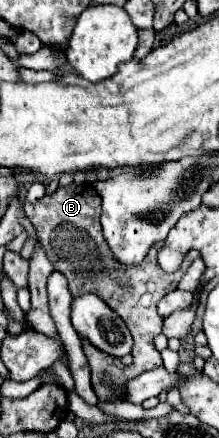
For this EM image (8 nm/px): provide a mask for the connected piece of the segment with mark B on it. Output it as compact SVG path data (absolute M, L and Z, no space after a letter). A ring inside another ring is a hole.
M88 183L84 185L68 185L68 187L58 187L52 195L46 195L44 199L40 199L36 205L30 205L30 203L24 203L24 211L28 213L28 219L32 221L32 225L36 227L38 231L38 241L40 245L44 247L44 251L48 253L48 259L52 261L54 269L64 273L64 277L68 279L68 287L70 287L70 293L72 295L86 295L86 293L94 293L98 295L100 299L104 299L104 303L114 309L122 321L128 325L132 337L134 337L134 349L132 349L132 357L134 357L134 363L130 367L124 367L118 359L112 359L110 355L104 355L100 351L96 351L96 347L92 347L90 343L84 343L84 353L88 357L88 363L90 363L90 369L92 369L92 385L94 385L94 391L98 395L98 399L102 401L118 401L118 399L124 399L124 383L126 379L130 377L136 377L148 369L156 369L162 365L162 357L160 357L160 351L154 347L154 337L158 333L162 333L162 317L158 315L156 311L156 305L158 301L168 295L170 291L174 291L178 285L176 281L180 281L180 277L184 275L186 267L200 255L198 251L188 251L186 257L184 257L184 265L174 271L174 273L166 273L160 265L158 265L158 251L164 247L164 241L158 241L152 245L152 249L148 251L148 255L144 257L144 261L140 265L134 265L134 267L120 267L114 259L114 253L110 251L104 235L102 235L102 225L100 225L100 197L96 195L96 191L92 191L92 187Z

